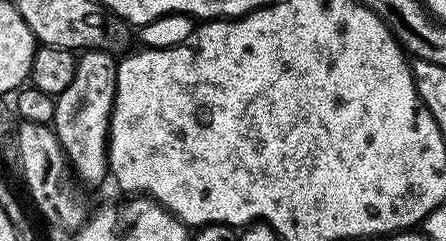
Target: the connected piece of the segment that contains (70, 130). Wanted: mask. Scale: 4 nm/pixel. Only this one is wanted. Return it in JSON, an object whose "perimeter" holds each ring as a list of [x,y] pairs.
{"perimeter":[[[86,50],[78,58],[71,85],[55,99],[51,126],[74,176],[82,184],[97,183],[109,171],[109,118],[117,88],[117,65],[118,60],[110,52]]]}

